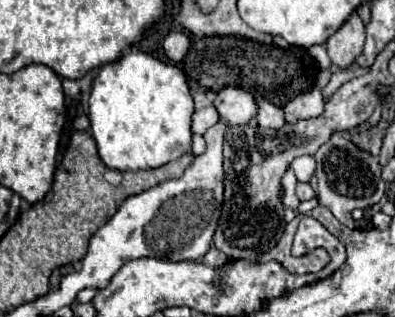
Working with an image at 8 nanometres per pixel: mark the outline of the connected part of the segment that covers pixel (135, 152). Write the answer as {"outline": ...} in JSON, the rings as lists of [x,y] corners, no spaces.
{"outline":[[[135,46],[126,49],[119,61],[101,67],[97,79],[93,81],[93,89],[89,97],[91,135],[97,141],[99,157],[111,169],[117,171],[155,169],[173,159],[179,159],[183,153],[189,153],[191,137],[193,137],[191,117],[193,117],[193,97],[185,73],[177,65],[159,61]]]}

